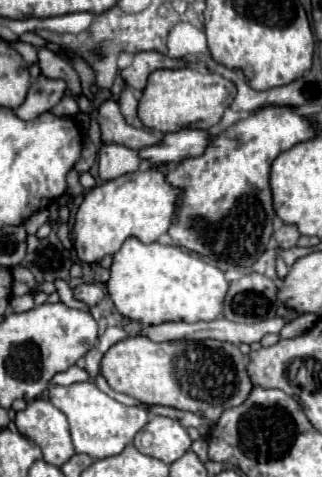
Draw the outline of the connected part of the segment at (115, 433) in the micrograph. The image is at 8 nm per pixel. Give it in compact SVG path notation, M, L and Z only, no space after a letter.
M92 380L86 382L76 382L70 386L50 386L50 402L60 408L68 422L70 422L70 434L72 434L72 444L78 454L88 454L94 460L108 458L114 454L120 454L126 444L132 442L138 430L144 428L148 422L148 414L142 408L136 406L124 406L104 394Z

